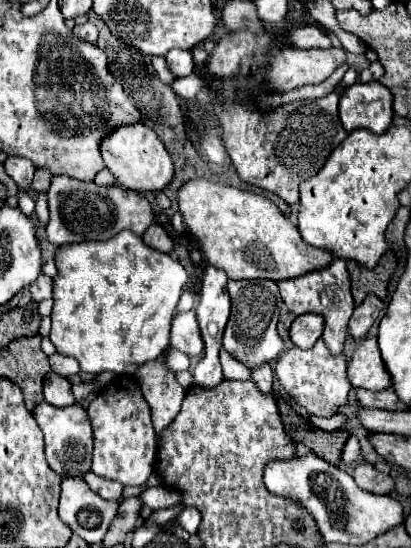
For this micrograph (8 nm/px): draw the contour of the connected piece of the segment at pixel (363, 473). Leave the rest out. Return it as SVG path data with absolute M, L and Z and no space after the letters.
M366 460L358 462L358 466L354 468L354 474L352 474L352 476L354 476L356 484L358 484L362 490L366 490L366 492L390 494L390 492L394 490L394 480L392 480L388 474L376 470L374 464L370 464L370 462L366 462Z

